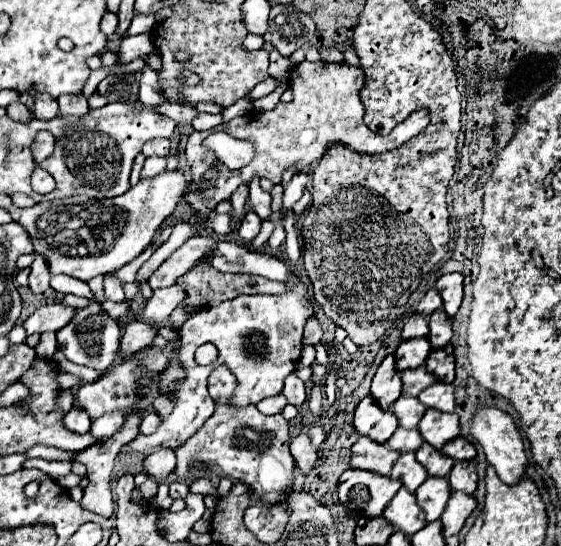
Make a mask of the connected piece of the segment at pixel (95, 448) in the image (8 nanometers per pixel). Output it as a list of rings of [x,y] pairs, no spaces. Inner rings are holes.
[[[132,413],[132,415],[126,417],[124,427],[122,427],[114,437],[110,437],[110,439],[106,439],[106,441],[100,441],[100,443],[96,443],[96,445],[90,445],[88,449],[82,449],[80,453],[74,453],[74,461],[80,461],[80,463],[84,463],[84,465],[88,467],[86,477],[90,479],[90,483],[86,485],[84,497],[82,497],[82,501],[80,501],[80,505],[82,505],[86,511],[98,513],[98,515],[102,515],[102,517],[110,517],[110,515],[112,515],[114,497],[112,497],[112,491],[110,491],[110,475],[112,475],[114,459],[116,459],[116,455],[120,453],[120,449],[122,449],[126,443],[130,443],[130,441],[138,435],[138,431],[140,431],[140,415]]]

